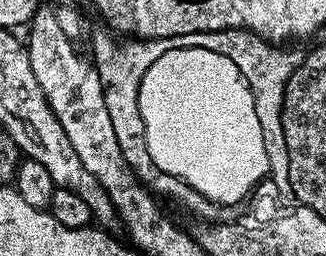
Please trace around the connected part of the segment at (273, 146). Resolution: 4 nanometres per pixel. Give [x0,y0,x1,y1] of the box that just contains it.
[188,27,299,194]

